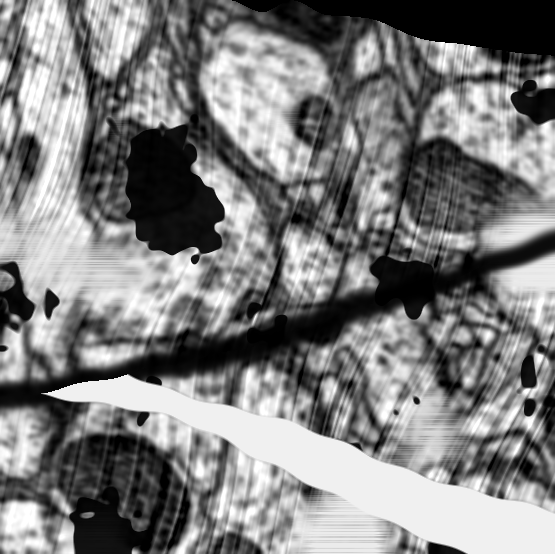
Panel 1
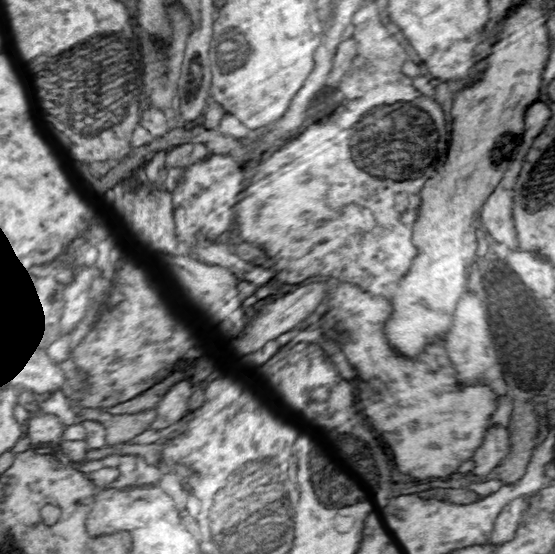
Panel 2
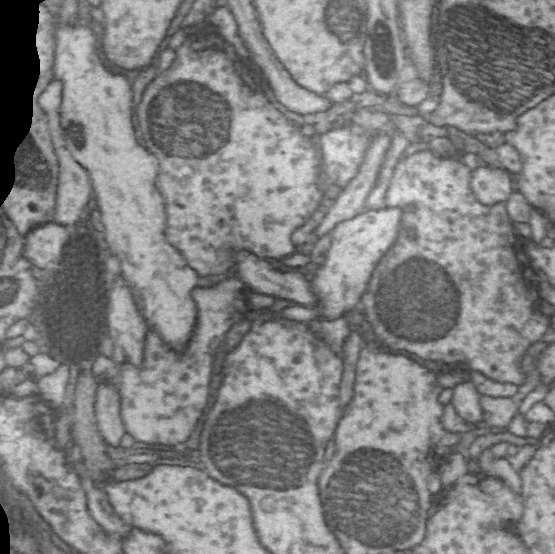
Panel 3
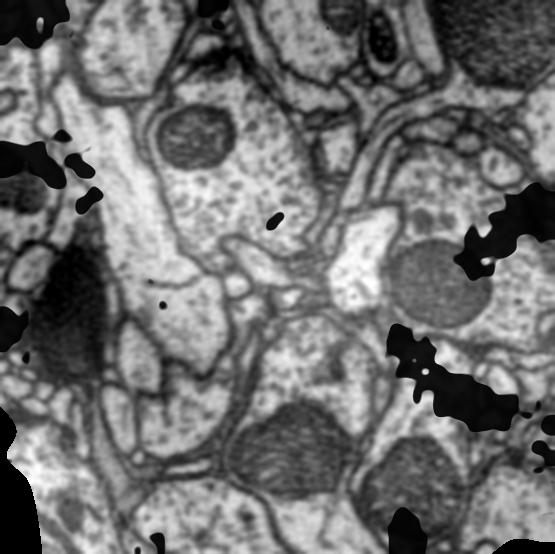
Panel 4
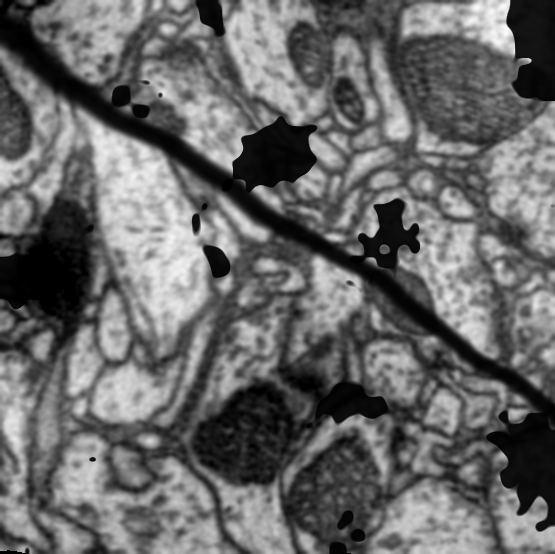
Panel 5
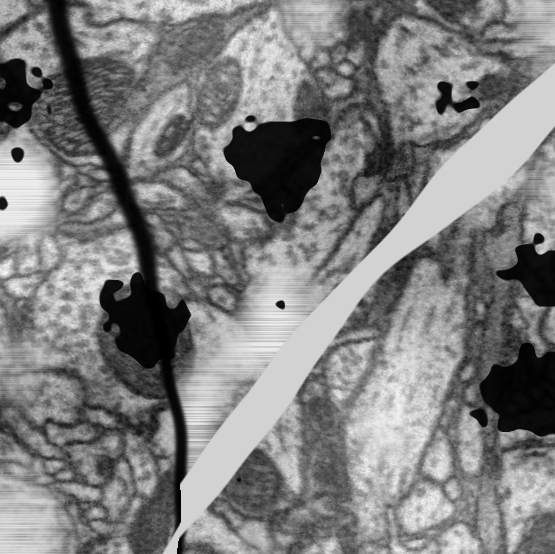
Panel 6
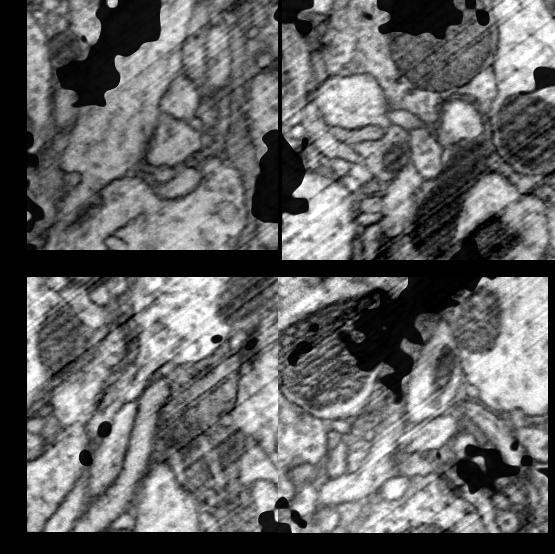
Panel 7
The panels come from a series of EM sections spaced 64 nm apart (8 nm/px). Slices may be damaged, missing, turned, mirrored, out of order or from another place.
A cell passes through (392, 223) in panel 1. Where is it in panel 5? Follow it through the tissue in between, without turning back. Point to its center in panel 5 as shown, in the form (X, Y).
(371, 137)

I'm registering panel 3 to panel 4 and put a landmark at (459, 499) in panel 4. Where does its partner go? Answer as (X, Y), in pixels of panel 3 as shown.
(419, 515)

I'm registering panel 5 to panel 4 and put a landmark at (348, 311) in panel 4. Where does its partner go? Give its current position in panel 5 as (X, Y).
(327, 295)

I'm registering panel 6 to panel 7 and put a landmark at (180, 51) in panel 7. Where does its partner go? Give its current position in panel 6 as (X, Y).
(432, 421)

